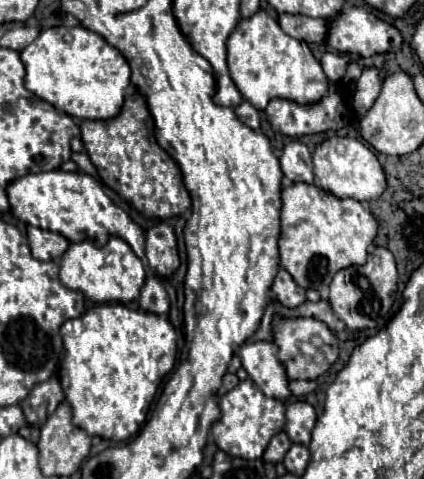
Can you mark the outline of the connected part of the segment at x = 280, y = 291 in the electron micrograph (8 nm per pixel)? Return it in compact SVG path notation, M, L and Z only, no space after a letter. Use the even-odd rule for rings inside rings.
M279 269L277 277L271 285L271 291L273 291L275 299L283 307L289 307L289 309L295 309L295 307L299 307L307 301L305 299L305 289L301 289L285 269Z

